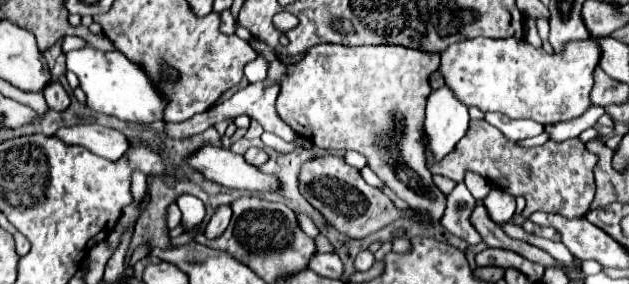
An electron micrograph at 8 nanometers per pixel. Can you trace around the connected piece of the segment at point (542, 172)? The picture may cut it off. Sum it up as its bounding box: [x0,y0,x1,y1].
[429,120,597,218]

